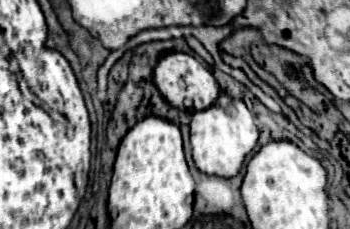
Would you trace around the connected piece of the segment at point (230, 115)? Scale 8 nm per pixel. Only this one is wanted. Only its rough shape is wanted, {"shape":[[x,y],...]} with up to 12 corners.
{"shape":[[221,94],[191,120],[193,162],[233,178],[259,140],[243,100]]}

